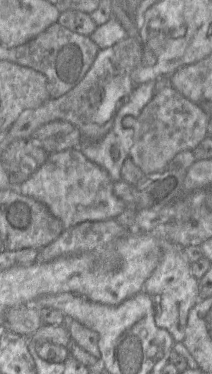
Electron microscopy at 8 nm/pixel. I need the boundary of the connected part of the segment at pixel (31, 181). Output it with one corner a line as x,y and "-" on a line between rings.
76,147
49,154
45,163
17,189
22,195
32,197
45,204
50,212
62,222
63,227
69,229
85,221
115,219
127,208
124,201
114,194
114,183
105,169
90,161

